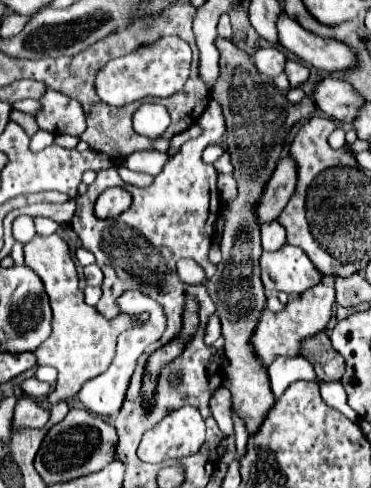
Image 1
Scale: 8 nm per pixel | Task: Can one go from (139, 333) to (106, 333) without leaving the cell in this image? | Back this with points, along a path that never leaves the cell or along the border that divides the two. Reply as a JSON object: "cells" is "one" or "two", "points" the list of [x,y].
{"cells":"two","points":[[77,396],[87,381],[103,374],[110,367],[116,355],[118,336],[124,330],[133,326],[131,316],[128,313],[121,313]]}

